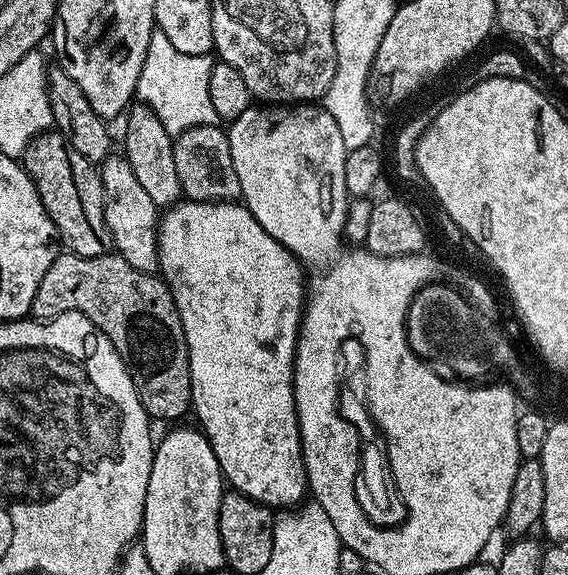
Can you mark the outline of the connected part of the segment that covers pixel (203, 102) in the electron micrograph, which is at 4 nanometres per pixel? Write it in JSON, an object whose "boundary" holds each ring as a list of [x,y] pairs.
{"boundary":[[[155,28],[148,44],[146,63],[140,72],[137,101],[142,101],[139,103],[156,115],[172,136],[179,136],[197,126],[213,126],[219,121],[216,108],[212,108],[212,96],[208,96],[208,80],[214,63],[210,54],[188,56],[188,52],[179,52],[168,36]]]}

